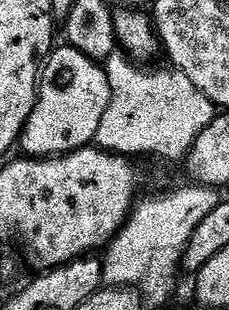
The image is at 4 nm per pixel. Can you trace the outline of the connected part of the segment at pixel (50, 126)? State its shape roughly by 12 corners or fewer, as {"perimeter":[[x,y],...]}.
{"perimeter":[[46,57],[23,127],[31,158],[88,147],[109,110],[106,67]]}

